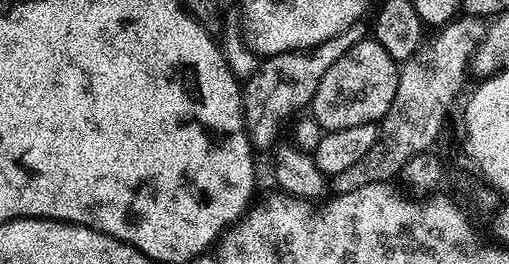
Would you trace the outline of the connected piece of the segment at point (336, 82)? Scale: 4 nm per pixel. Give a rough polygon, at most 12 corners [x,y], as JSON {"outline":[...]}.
{"outline":[[375,39],[322,75],[310,116],[324,131],[384,118],[400,65]]}

